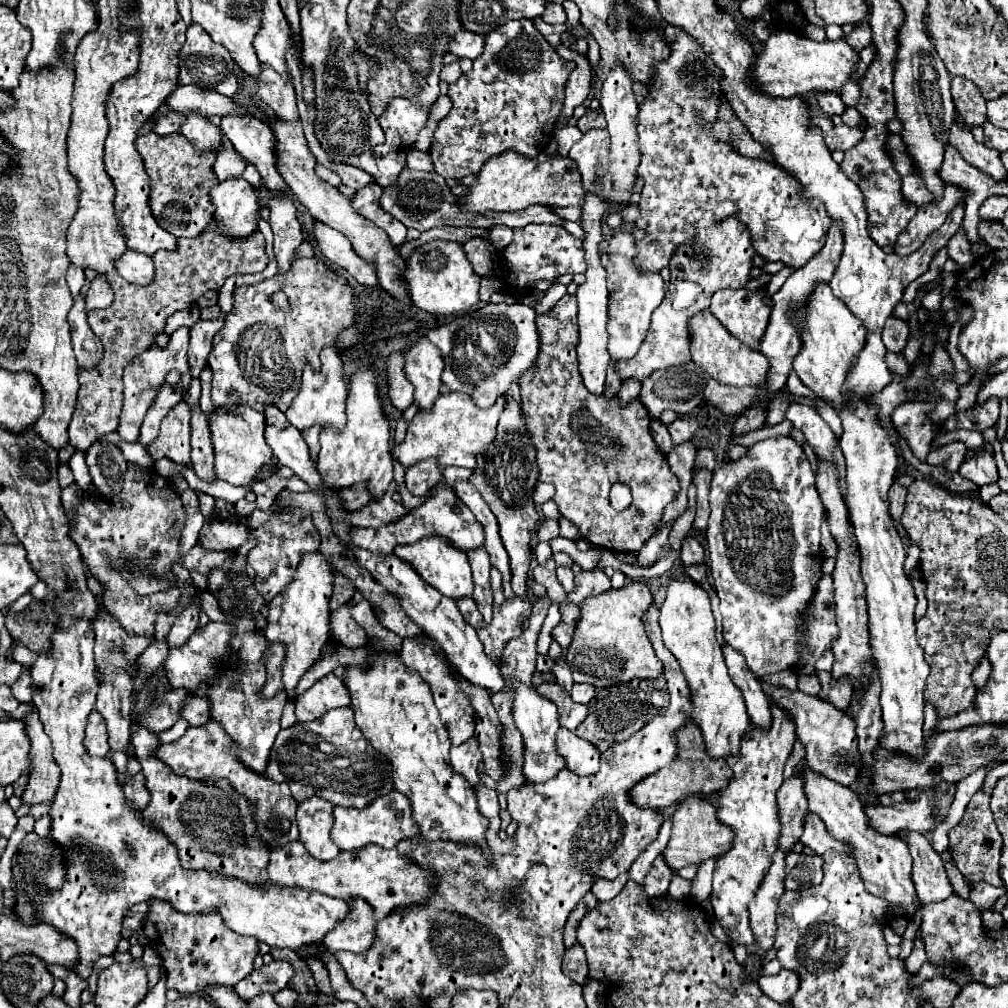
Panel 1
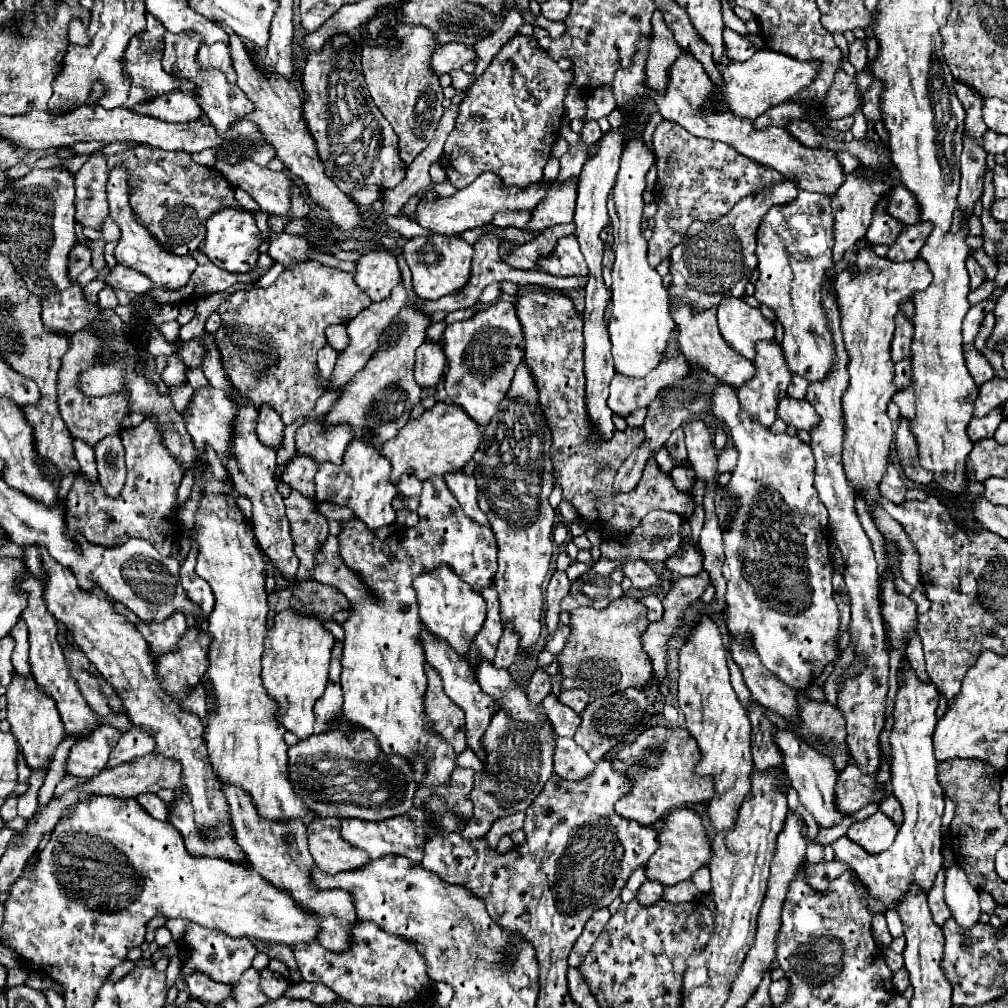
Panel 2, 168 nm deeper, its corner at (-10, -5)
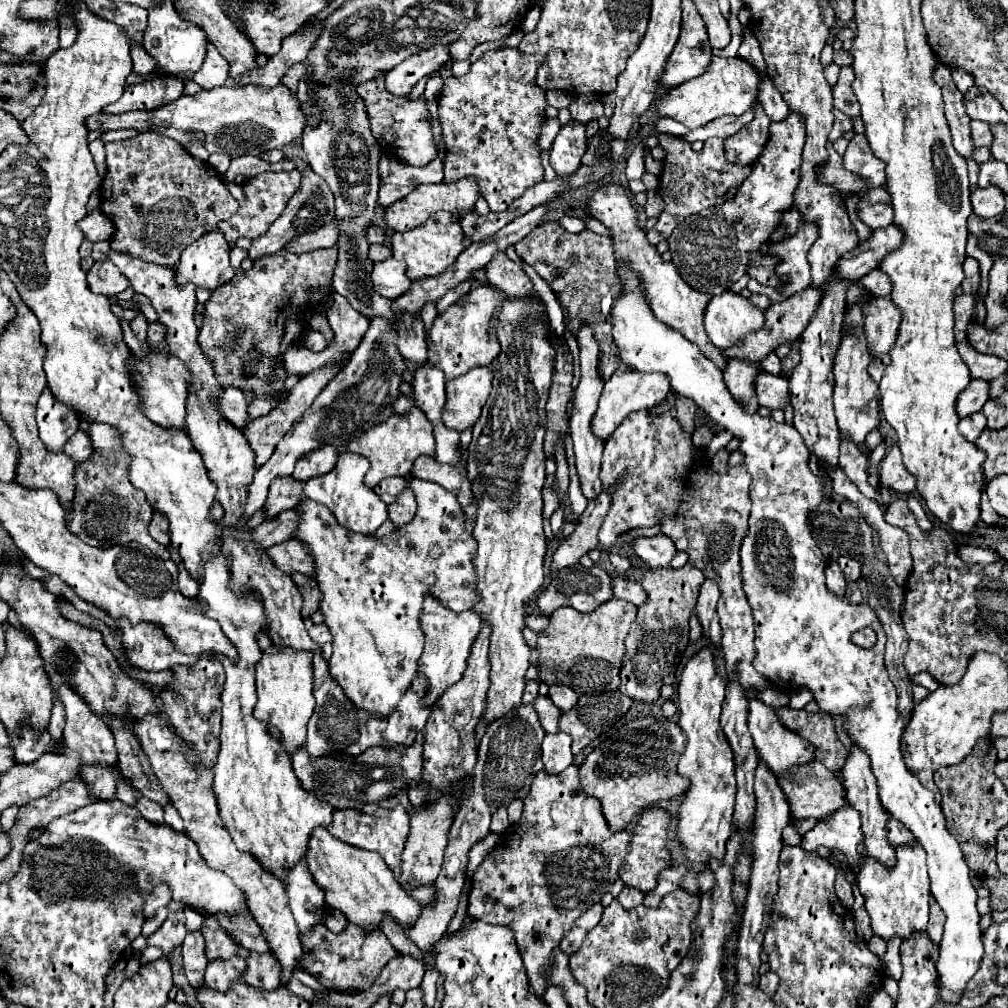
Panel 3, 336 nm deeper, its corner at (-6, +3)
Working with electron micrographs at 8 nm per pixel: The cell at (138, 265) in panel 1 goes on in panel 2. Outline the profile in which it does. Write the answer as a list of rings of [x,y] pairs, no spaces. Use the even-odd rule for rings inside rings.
[[[115,266],[109,270],[105,276],[105,284],[113,290],[125,290],[125,292],[135,292],[135,294],[147,294],[151,290],[151,280],[145,276],[139,276],[133,268],[123,268]]]

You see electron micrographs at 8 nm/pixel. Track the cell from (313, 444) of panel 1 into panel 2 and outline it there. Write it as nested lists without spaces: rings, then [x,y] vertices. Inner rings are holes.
[[[297,456],[283,472],[281,480],[291,486],[291,490],[301,492],[307,498],[315,498],[315,486],[313,486],[313,478],[317,472],[319,464],[315,464],[315,460],[307,460],[307,456]]]

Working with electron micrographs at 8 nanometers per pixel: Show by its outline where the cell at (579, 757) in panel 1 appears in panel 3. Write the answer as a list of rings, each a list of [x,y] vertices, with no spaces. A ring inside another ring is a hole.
[[[563,732],[545,734],[541,750],[543,750],[543,764],[549,774],[559,774],[573,764],[571,736]]]

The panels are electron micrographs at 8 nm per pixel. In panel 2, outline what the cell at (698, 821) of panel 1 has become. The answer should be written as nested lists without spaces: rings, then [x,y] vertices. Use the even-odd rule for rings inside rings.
[[[679,808],[669,812],[667,818],[663,820],[661,832],[657,834],[657,840],[659,840],[659,848],[647,860],[645,876],[651,882],[659,882],[661,886],[675,886],[691,878],[697,868],[707,864],[707,856],[711,856],[711,844],[701,828],[701,818],[689,808]]]

